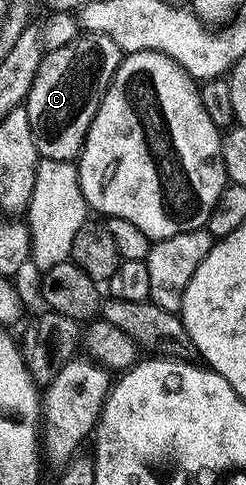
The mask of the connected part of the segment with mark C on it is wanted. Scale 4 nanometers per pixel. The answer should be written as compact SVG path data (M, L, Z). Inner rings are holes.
M91 32L77 36L73 42L62 48L48 50L45 53L42 64L38 68L38 76L34 76L26 99L30 116L30 132L34 132L36 152L41 159L49 158L66 162L79 159L90 124L98 112L100 101L104 99L104 93L108 91L108 85L112 83L112 78L116 75L121 61L122 52L118 44L114 44L114 40L110 40L105 34Z

